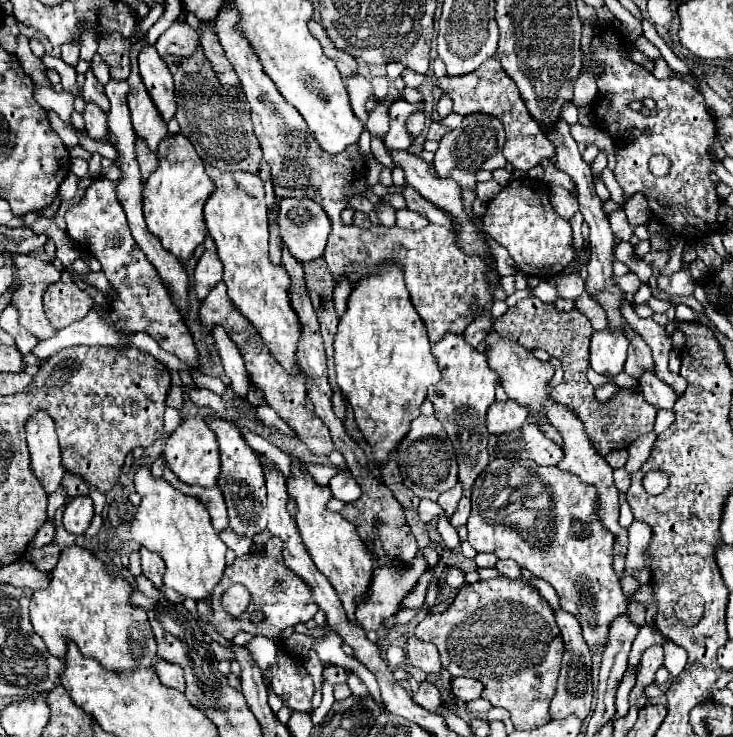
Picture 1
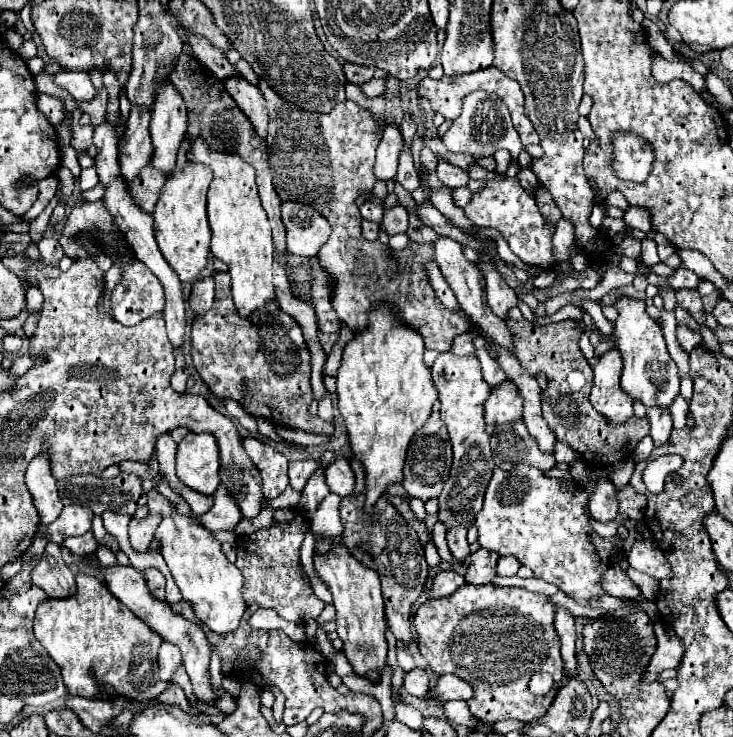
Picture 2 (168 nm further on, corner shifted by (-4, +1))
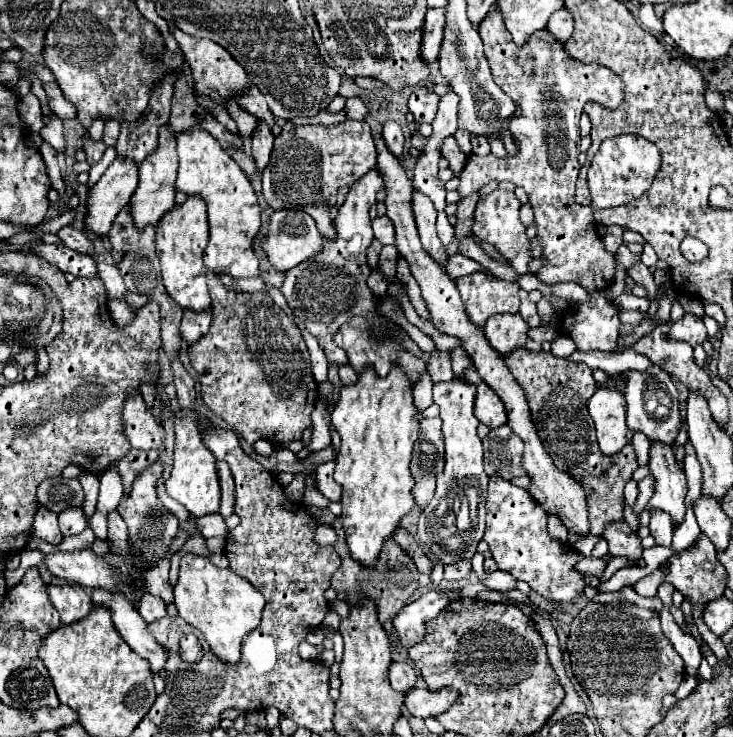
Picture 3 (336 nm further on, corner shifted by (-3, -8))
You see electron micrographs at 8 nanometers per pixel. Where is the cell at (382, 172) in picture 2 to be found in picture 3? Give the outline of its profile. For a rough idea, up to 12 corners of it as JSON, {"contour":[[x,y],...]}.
{"contour":[[369,171],[341,205],[335,241],[285,273],[289,309],[329,363],[349,363],[333,335],[373,319]]}

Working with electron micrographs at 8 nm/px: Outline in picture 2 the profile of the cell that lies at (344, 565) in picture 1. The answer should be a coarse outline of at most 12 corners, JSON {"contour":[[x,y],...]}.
{"contour":[[340,536],[314,552],[358,676],[386,666],[380,580]]}

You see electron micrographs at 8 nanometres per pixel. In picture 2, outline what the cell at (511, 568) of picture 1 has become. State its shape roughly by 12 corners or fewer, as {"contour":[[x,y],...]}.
{"contour":[[500,556],[498,576],[514,576],[520,562],[514,556]]}

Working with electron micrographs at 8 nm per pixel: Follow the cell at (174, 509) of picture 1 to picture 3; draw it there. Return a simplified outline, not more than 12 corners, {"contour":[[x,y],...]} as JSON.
{"contour":[[185,555],[179,617],[237,665],[263,595],[231,569]]}

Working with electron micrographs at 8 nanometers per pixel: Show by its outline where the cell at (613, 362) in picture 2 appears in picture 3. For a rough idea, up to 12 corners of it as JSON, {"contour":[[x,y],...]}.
{"contour":[[599,387],[589,401],[605,457],[621,453],[633,433],[625,399]]}

